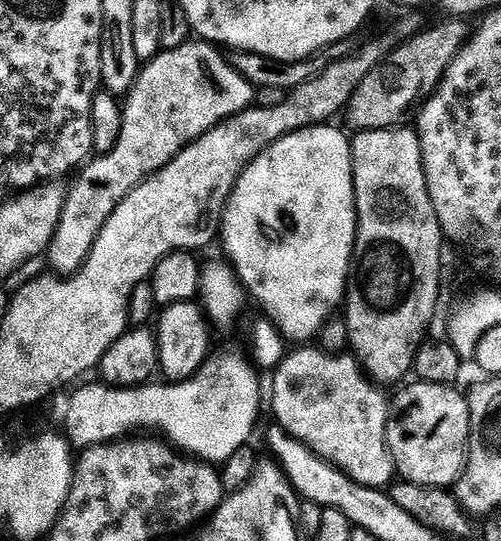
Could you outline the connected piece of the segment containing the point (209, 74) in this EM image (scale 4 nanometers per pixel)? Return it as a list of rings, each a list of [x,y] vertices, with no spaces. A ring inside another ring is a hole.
[[[206,40],[194,41],[187,42],[184,46],[175,46],[172,50],[164,49],[140,69],[139,78],[125,98],[121,134],[115,147],[107,154],[92,157],[74,175],[75,183],[67,190],[59,227],[49,247],[54,273],[70,276],[83,266],[84,260],[89,256],[101,228],[109,220],[111,213],[121,204],[124,196],[135,189],[143,179],[151,177],[155,171],[168,166],[190,142],[196,142],[202,134],[221,125],[226,118],[251,109],[255,102],[256,87],[231,65],[228,55],[226,53],[223,55],[224,51],[218,45]]]

